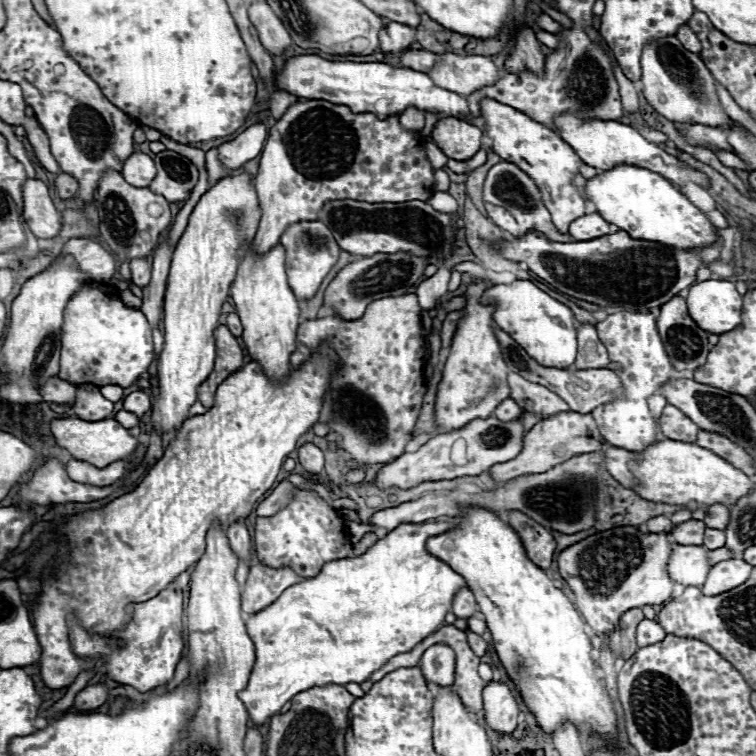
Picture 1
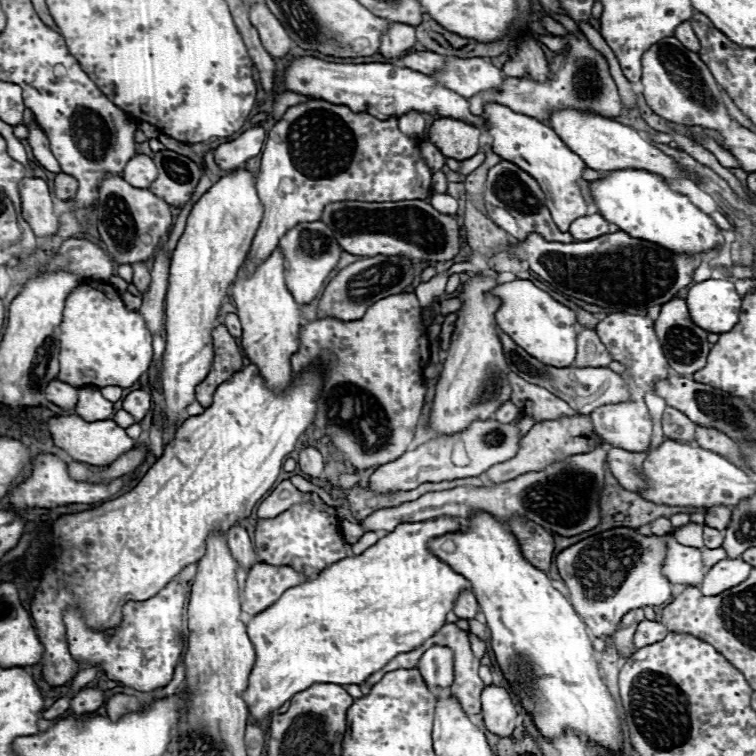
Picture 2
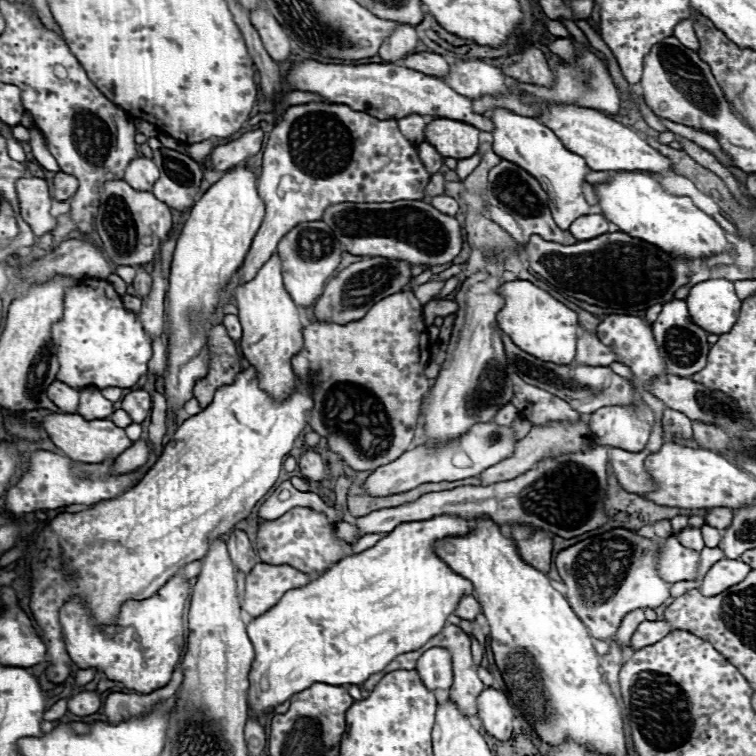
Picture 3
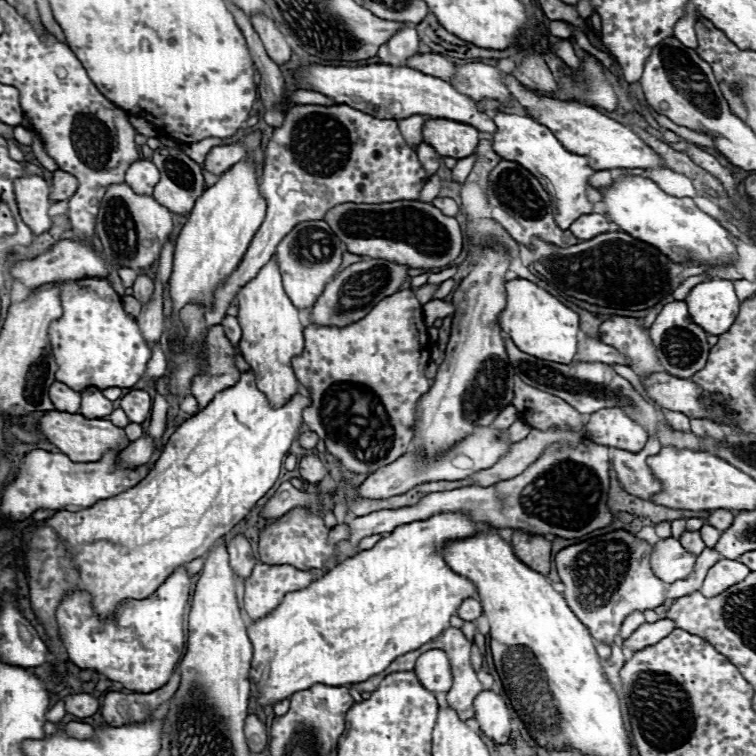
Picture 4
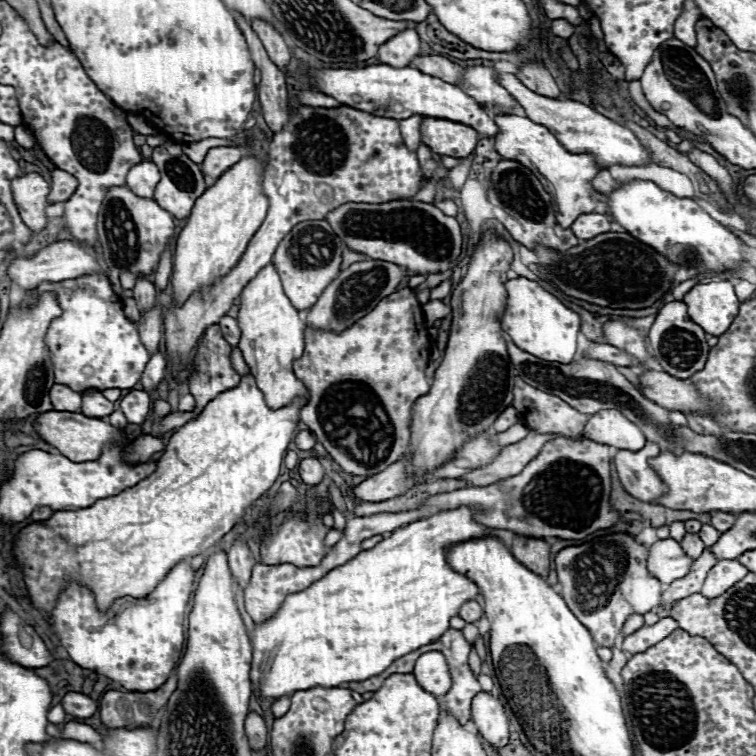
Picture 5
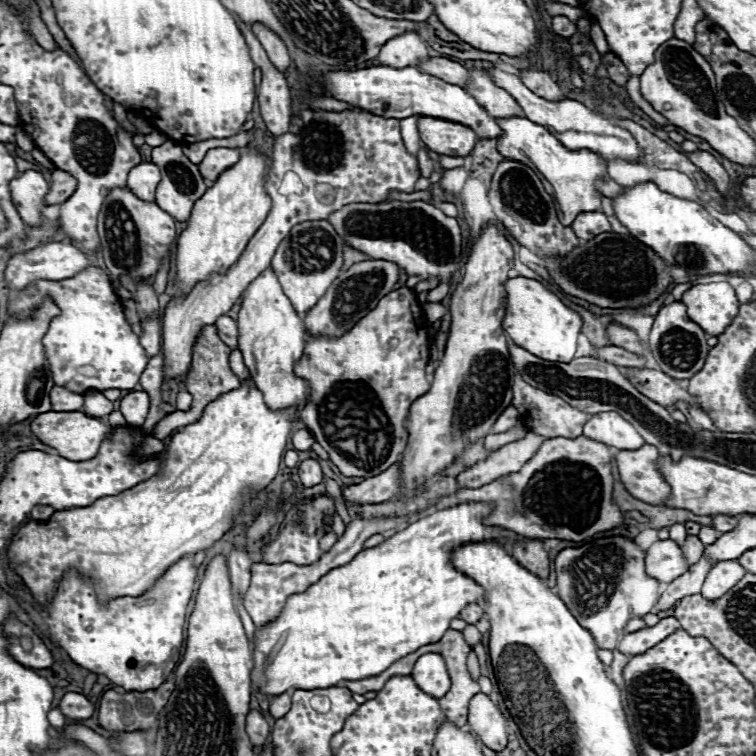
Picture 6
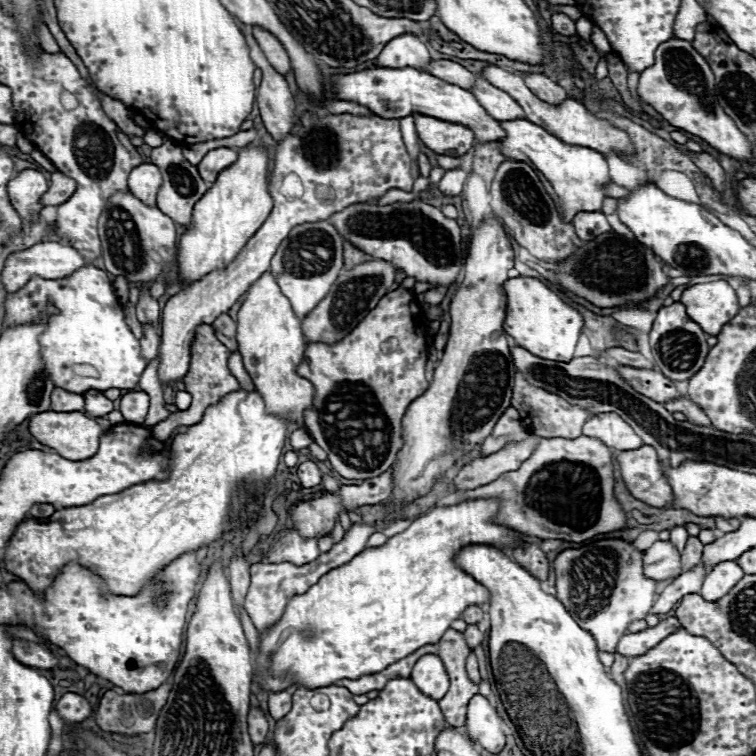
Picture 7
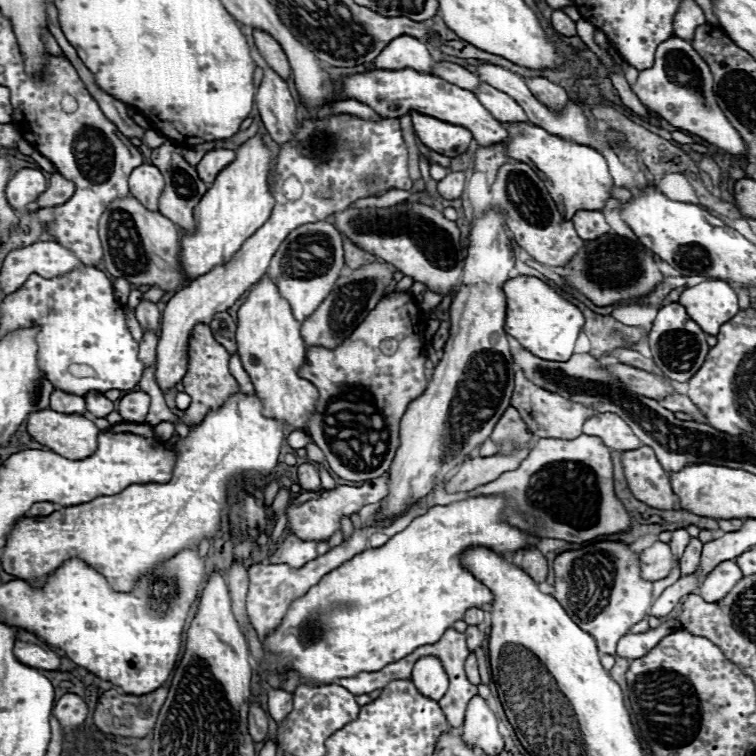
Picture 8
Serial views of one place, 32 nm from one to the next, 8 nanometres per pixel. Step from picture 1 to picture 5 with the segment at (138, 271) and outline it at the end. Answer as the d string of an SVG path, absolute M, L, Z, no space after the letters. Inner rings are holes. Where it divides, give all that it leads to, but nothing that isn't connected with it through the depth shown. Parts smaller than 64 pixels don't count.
M140 276L136 280L136 286L134 286L134 298L140 306L140 310L148 310L156 304L156 290L154 290L154 284L146 278L146 276Z

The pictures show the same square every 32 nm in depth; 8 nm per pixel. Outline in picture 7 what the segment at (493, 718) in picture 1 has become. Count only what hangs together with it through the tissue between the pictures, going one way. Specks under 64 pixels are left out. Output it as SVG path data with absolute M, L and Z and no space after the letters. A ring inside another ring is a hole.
M476 694L468 704L466 728L468 736L474 742L478 742L480 746L484 746L494 754L498 754L506 746L506 736L502 732L502 718L482 694Z

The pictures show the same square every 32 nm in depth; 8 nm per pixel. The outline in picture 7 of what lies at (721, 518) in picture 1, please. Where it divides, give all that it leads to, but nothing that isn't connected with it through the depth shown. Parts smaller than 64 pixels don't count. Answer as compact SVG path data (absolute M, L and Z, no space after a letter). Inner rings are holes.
M716 516L714 520L716 520L716 528L720 532L732 532L732 530L736 530L740 526L740 520L738 518L722 518L722 516Z

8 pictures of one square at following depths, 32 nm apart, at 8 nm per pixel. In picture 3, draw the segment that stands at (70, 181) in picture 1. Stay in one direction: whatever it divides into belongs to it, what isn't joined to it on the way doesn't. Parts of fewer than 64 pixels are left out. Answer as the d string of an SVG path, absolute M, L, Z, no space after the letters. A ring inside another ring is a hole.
M58 172L54 176L54 198L56 200L68 200L76 194L78 190L78 180L70 174L64 174L64 172Z

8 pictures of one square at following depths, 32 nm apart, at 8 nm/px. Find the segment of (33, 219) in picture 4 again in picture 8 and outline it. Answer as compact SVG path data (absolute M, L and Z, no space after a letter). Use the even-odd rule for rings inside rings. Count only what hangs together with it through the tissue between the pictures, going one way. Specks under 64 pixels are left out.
M22 168L6 186L8 202L20 214L30 212L30 204L46 190L46 178L40 170Z

